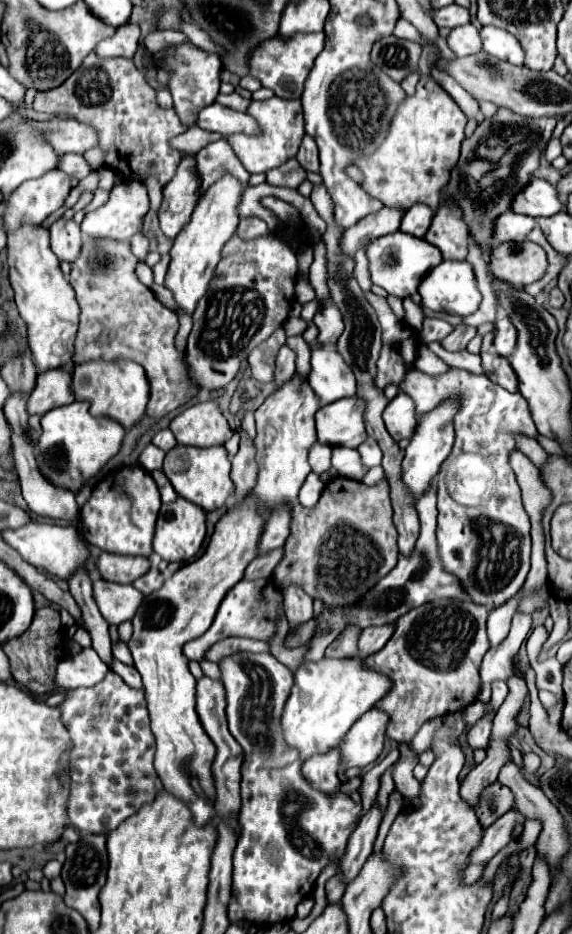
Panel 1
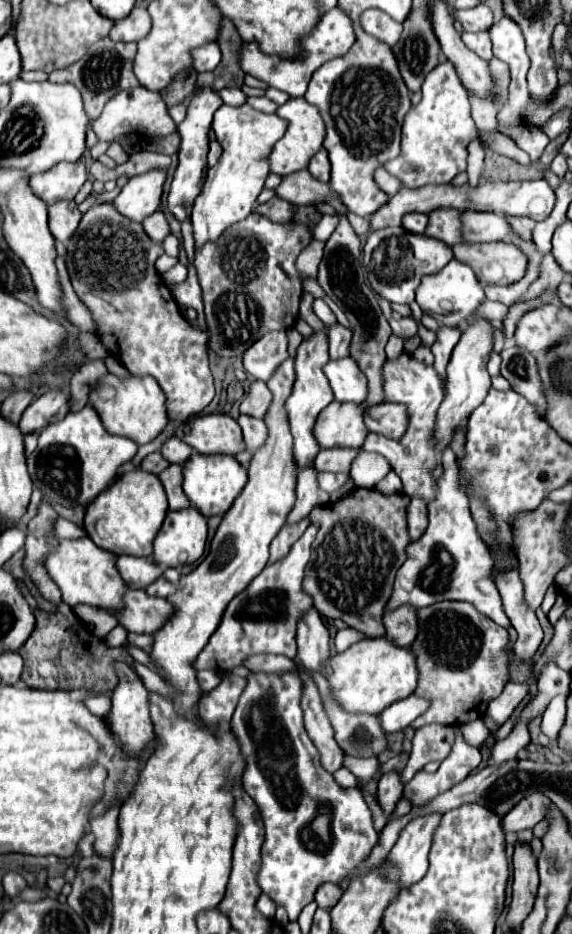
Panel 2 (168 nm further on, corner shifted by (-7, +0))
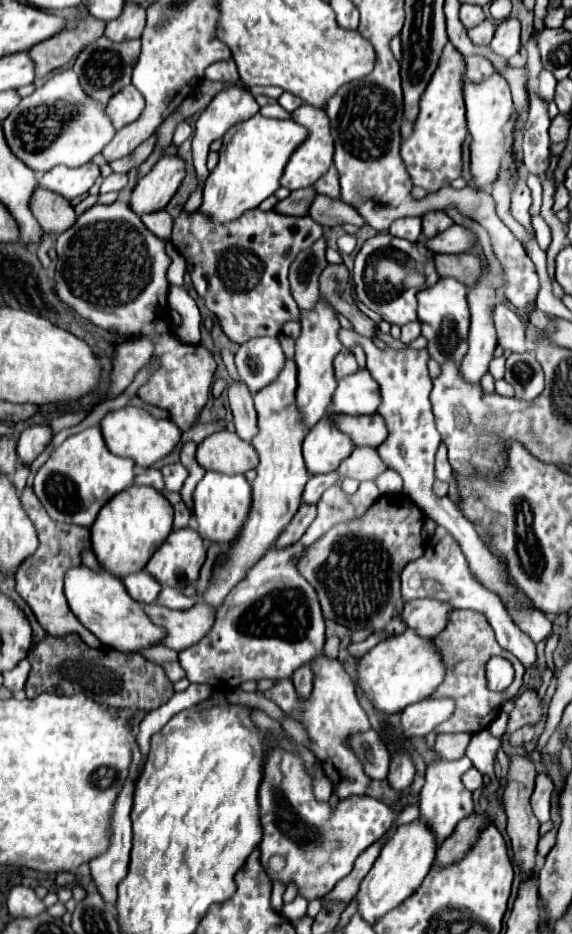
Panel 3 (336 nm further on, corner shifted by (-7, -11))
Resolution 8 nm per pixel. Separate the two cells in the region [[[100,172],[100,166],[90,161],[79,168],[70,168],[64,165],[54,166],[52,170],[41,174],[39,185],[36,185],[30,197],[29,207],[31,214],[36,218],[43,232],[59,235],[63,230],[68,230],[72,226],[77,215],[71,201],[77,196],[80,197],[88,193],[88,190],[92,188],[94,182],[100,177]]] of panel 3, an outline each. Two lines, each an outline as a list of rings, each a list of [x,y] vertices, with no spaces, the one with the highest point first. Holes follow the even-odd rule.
[[[93,161],[87,162],[86,165],[79,168],[58,165],[41,174],[39,185],[73,201],[77,196],[88,193],[88,190],[100,177],[100,172],[100,166],[94,164]]]
[[[40,185],[34,188],[29,207],[38,225],[42,227],[42,231],[55,233],[55,235],[68,230],[77,217],[71,201]]]

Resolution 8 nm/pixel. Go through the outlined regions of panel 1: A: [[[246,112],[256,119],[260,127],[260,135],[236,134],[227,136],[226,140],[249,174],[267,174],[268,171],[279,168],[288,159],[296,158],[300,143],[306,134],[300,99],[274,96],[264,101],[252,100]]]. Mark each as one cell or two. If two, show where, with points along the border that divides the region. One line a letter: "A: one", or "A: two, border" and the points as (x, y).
A: one

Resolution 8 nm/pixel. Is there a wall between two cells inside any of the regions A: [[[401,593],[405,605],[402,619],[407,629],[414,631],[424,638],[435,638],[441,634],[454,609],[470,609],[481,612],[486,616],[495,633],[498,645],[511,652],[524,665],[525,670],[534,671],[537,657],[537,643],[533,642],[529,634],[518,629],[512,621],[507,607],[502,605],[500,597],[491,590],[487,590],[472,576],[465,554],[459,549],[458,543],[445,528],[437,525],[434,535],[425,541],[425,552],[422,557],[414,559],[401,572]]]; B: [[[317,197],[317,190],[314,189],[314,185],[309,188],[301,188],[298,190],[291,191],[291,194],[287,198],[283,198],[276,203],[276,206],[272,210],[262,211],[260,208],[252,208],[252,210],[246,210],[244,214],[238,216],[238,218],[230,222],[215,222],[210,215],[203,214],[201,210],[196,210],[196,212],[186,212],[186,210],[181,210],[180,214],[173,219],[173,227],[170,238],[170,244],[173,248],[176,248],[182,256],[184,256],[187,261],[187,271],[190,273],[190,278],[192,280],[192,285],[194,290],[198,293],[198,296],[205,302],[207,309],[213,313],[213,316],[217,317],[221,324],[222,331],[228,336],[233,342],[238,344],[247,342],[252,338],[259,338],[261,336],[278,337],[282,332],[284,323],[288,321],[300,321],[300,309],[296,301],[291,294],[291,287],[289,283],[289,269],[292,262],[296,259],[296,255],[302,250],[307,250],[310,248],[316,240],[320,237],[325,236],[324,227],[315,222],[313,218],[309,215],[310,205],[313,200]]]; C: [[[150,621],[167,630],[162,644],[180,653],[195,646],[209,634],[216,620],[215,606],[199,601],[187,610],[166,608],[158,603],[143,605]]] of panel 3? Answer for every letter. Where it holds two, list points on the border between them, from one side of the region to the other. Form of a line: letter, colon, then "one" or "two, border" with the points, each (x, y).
A: two, border (405, 601), (430, 597), (446, 601), (454, 608)
B: two, border (272, 209), (289, 215), (308, 215)
C: one

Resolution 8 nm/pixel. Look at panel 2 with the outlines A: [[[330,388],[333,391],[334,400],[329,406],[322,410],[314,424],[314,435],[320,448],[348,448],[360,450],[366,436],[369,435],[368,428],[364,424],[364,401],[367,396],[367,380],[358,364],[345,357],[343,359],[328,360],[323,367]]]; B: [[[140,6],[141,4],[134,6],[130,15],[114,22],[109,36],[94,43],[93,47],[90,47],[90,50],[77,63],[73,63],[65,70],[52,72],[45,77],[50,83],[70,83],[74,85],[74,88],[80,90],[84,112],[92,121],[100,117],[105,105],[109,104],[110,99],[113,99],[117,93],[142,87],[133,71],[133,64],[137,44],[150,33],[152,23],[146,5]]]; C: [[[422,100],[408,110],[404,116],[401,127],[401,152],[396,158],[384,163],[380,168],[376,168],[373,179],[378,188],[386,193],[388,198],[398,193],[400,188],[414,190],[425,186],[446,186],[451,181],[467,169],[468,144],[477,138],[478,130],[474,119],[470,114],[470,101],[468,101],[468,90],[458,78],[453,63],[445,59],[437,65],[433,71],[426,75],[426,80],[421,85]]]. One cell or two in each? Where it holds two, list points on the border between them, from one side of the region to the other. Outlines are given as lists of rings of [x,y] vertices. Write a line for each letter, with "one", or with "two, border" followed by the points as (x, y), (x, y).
A: two, border (335, 400), (349, 402), (362, 404)
B: two, border (108, 36), (115, 41), (137, 43)
C: two, border (382, 167), (393, 176), (402, 187)

